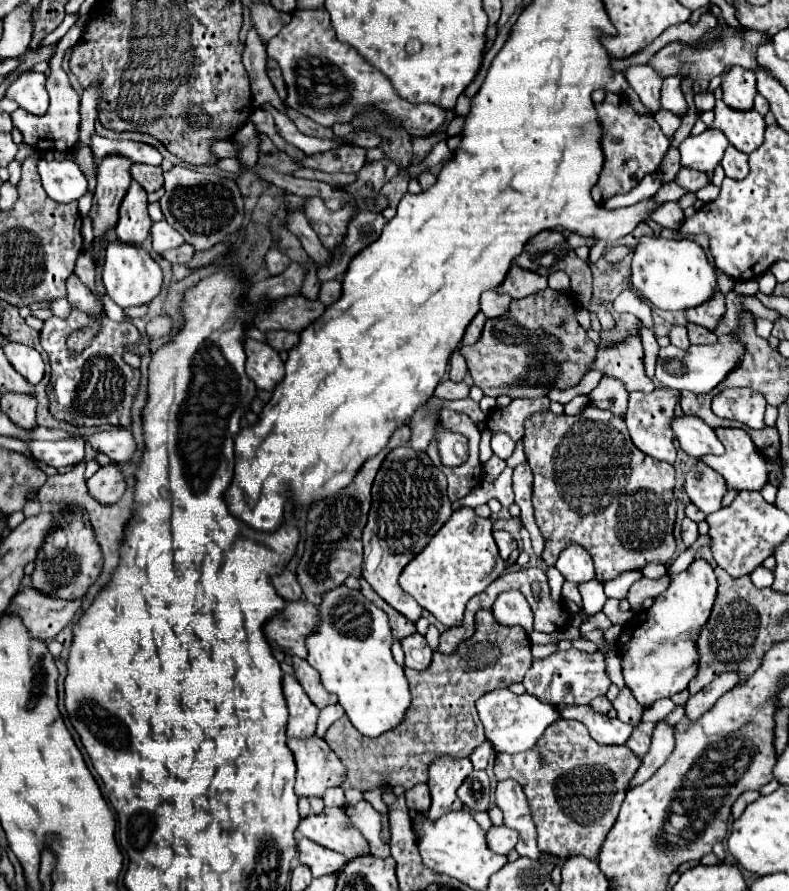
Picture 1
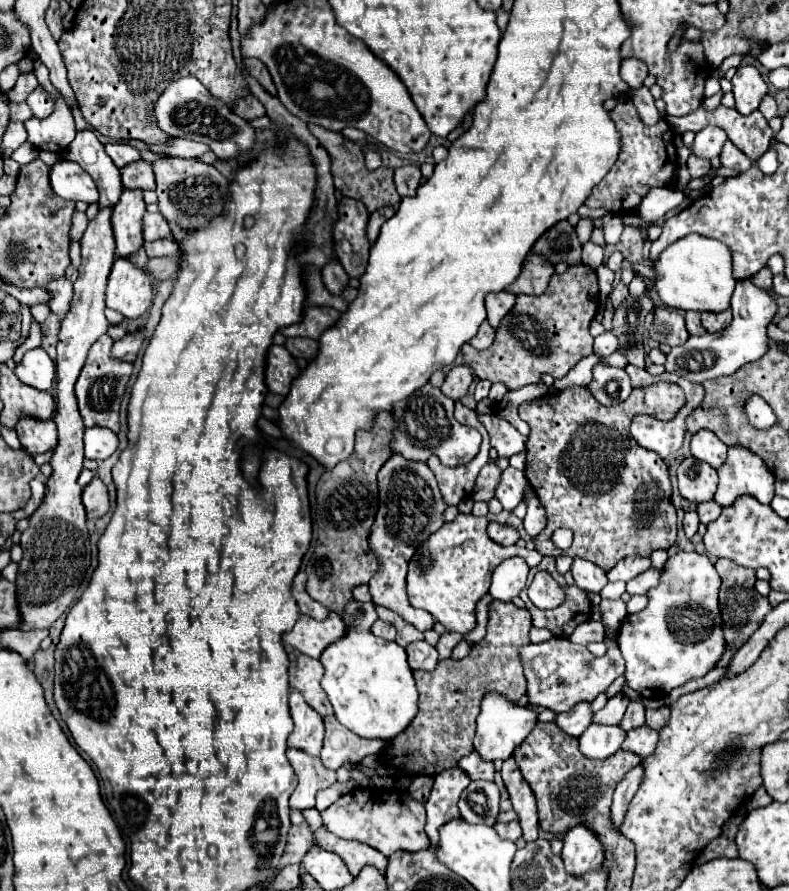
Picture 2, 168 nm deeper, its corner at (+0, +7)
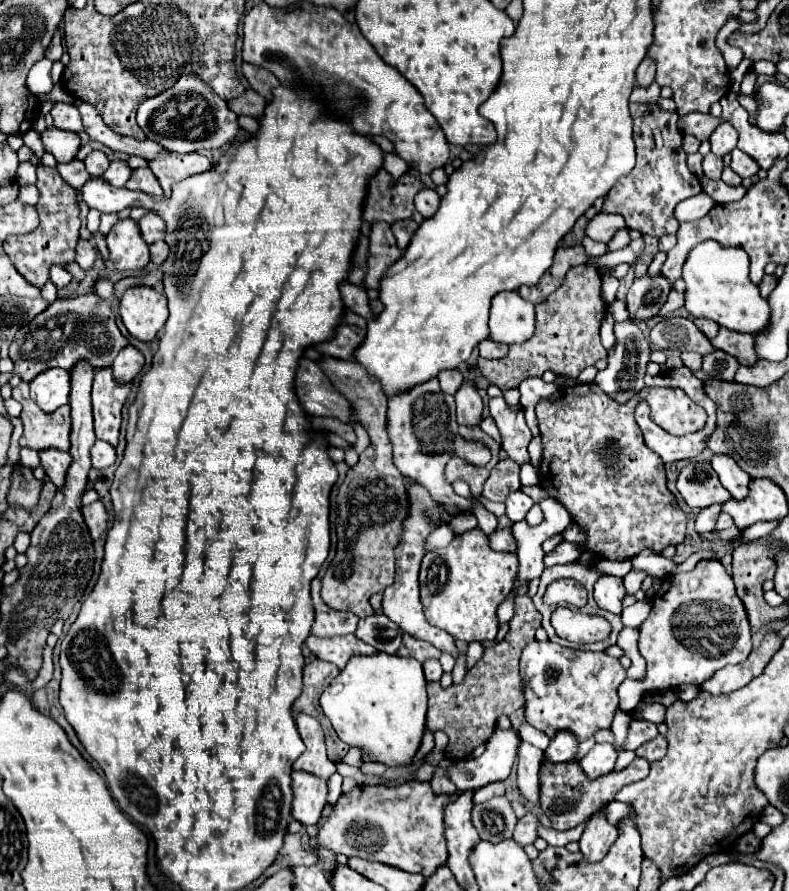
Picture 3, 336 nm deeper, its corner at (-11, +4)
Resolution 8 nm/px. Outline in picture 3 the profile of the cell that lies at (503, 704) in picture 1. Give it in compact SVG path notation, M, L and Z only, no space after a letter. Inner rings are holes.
M496 729L486 743L486 751L480 757L472 761L458 761L448 767L452 783L460 791L476 791L488 783L504 781L510 775L520 743L520 737L510 729Z

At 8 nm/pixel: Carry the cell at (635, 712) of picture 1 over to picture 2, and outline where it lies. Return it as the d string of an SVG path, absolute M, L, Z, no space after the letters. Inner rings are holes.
M639 698L639 700L631 700L631 702L629 702L627 712L625 712L625 716L623 716L621 724L623 724L623 728L625 728L625 730L633 730L633 728L637 728L637 726L645 724L645 704L643 704L643 700L641 700L641 698Z

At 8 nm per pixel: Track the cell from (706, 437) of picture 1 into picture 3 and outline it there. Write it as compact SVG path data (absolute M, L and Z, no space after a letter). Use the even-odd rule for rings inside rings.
M714 455L712 457L712 467L720 479L720 483L730 491L730 495L736 501L742 501L744 497L748 497L748 483L750 477L748 473L744 473L736 461L728 455Z

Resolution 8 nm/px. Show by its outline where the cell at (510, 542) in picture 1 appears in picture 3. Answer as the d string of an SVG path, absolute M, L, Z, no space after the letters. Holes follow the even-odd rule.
M496 529L490 535L490 547L494 551L504 551L504 553L516 553L516 541L512 535L512 529Z

